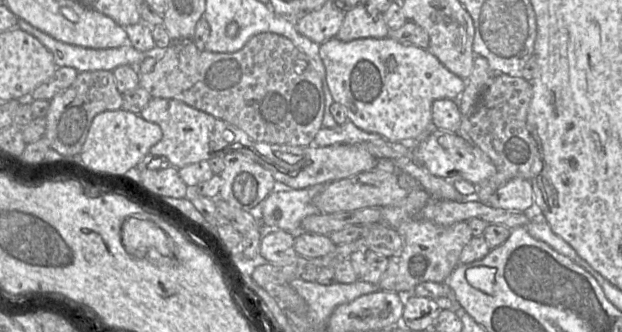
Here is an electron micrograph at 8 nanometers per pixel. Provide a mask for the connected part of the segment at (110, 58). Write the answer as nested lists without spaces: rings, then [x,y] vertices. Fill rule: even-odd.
[[[23,19],[17,20],[17,27],[36,37],[53,54],[57,67],[72,67],[78,73],[113,71],[121,65],[137,67],[144,59],[144,52],[138,51],[128,42],[117,48],[94,49],[58,41]]]

